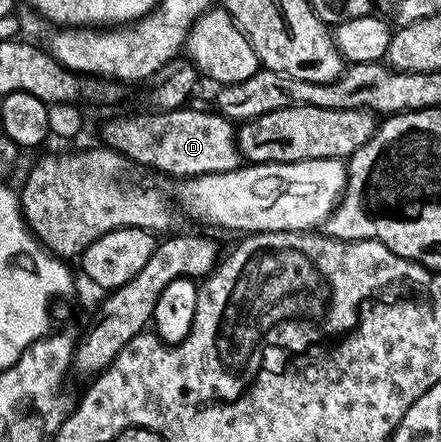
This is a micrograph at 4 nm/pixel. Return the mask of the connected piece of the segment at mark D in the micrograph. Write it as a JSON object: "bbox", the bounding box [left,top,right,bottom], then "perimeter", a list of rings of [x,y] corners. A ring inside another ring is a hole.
{"bbox":[100,105,241,180],"perimeter":[[[192,105],[175,111],[153,110],[149,114],[124,115],[121,119],[110,120],[100,131],[103,146],[122,153],[133,164],[153,167],[164,175],[176,175],[177,180],[226,173],[241,166],[233,120],[212,109],[195,111]]]}

